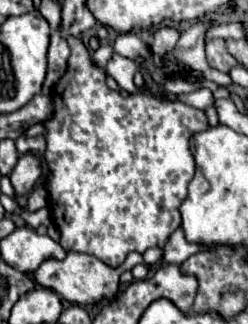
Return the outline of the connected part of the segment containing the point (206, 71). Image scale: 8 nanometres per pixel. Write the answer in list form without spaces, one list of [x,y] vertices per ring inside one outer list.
[[[196,22],[192,24],[178,40],[176,48],[174,48],[174,56],[176,60],[188,64],[192,70],[200,72],[206,80],[212,80],[220,86],[232,86],[232,78],[226,76],[224,72],[218,72],[214,68],[210,68],[210,64],[206,62],[206,54],[204,54],[204,32],[208,30],[210,26],[202,24],[202,22]]]

